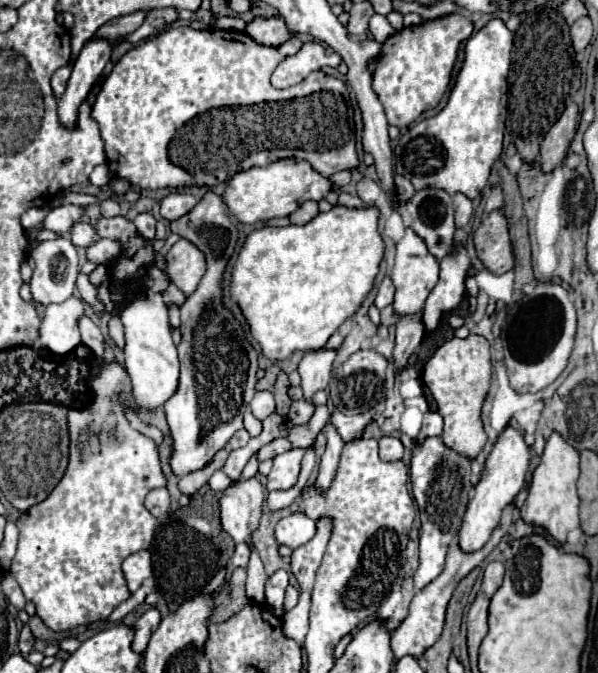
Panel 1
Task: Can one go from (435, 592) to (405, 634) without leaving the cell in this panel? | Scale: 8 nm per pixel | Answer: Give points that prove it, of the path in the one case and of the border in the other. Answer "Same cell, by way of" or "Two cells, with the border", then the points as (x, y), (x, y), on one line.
Same cell, by way of (417, 610)

